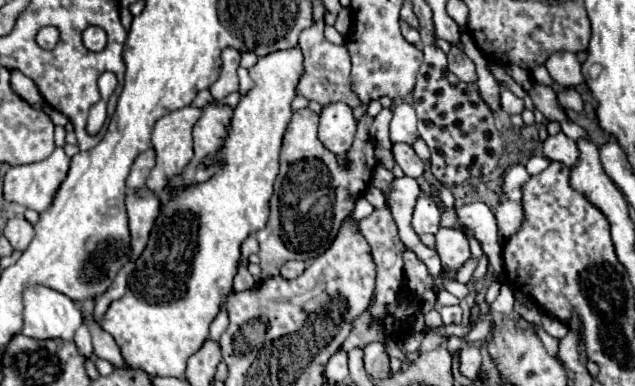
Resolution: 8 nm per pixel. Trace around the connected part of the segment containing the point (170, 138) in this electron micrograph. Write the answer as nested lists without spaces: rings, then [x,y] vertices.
[[[186,106],[186,108],[174,110],[166,116],[162,116],[156,122],[154,132],[152,132],[152,148],[156,150],[156,166],[152,168],[150,176],[146,178],[146,184],[140,190],[160,196],[164,192],[168,180],[178,176],[190,164],[190,160],[194,158],[194,152],[192,152],[192,126],[196,124],[198,118],[200,118],[200,108]]]

